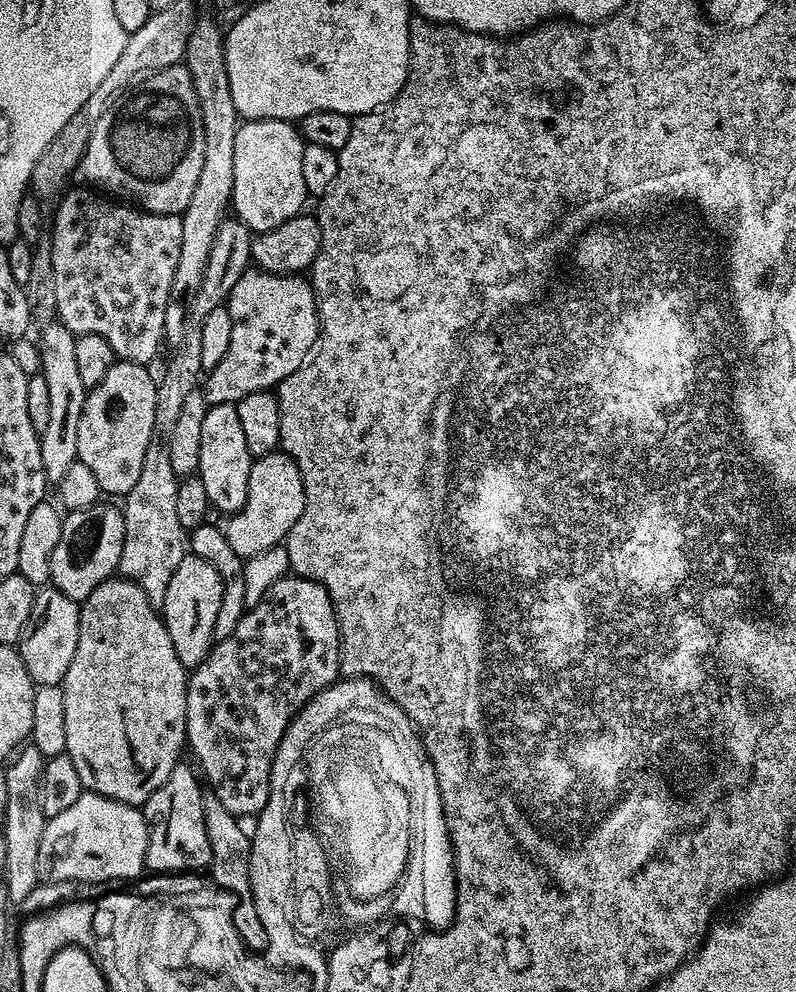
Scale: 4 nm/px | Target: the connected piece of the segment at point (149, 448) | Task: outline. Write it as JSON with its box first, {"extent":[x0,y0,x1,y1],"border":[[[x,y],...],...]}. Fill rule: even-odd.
{"extent":[118,218,252,610],"border":[[[225,218],[218,226],[218,234],[214,234],[214,244],[210,246],[210,258],[206,261],[206,274],[202,274],[202,286],[198,289],[198,298],[188,311],[188,321],[185,322],[186,334],[182,334],[182,342],[171,349],[172,357],[164,368],[164,373],[159,373],[154,398],[154,426],[150,429],[150,443],[146,446],[146,455],[142,457],[142,470],[138,473],[138,482],[134,490],[130,490],[122,500],[124,514],[124,541],[122,542],[122,558],[118,569],[119,575],[125,580],[133,580],[150,598],[150,602],[157,610],[163,609],[166,590],[170,587],[170,577],[174,570],[178,570],[178,562],[186,554],[186,529],[182,522],[178,522],[178,486],[180,480],[174,474],[174,466],[170,466],[170,438],[174,425],[182,411],[182,401],[186,394],[197,389],[201,383],[202,373],[202,325],[204,319],[210,315],[210,310],[221,307],[230,298],[230,290],[242,274],[249,271],[252,264],[252,231],[244,223],[235,218]]]}

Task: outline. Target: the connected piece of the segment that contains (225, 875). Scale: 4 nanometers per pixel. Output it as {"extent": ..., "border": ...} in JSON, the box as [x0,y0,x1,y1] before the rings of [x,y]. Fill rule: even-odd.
{"extent":[204,795,268,954],"border":[[[205,795],[204,813],[206,814],[206,838],[210,838],[210,850],[212,851],[210,879],[213,884],[217,884],[219,888],[228,889],[236,897],[234,926],[245,949],[256,954],[263,953],[268,947],[268,935],[258,918],[258,906],[254,906],[254,898],[250,890],[251,839],[246,834],[242,834],[242,829],[236,821],[237,816],[230,810],[226,810],[226,806],[222,806],[222,802],[218,802],[216,796]]]}

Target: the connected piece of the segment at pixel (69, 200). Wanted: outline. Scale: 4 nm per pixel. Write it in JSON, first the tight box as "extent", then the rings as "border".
{"extent":[50,186,182,365],"border":[[[76,186],[73,192],[65,191],[58,203],[56,217],[50,220],[58,302],[55,319],[64,324],[66,330],[70,330],[75,337],[98,334],[98,338],[106,338],[117,360],[151,365],[151,360],[160,352],[160,344],[165,343],[166,302],[170,298],[174,270],[178,270],[178,250],[182,250],[180,216],[145,212],[84,186]]]}

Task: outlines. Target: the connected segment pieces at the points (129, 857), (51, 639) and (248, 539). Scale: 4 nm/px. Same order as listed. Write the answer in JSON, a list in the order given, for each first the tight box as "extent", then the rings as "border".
[{"extent":[41,792,148,882],"border":[[[83,792],[62,814],[47,817],[41,849],[52,848],[53,880],[102,882],[132,880],[146,872],[148,821],[139,807],[123,804],[96,792]]]},{"extent":[18,586,80,686],"border":[[[44,586],[34,598],[28,625],[18,641],[18,651],[33,684],[37,686],[63,685],[66,670],[74,662],[74,650],[78,650],[78,626],[80,625],[80,604],[66,598],[58,589]]]},{"extent":[223,450,306,558],"border":[[[282,450],[255,457],[250,466],[250,486],[246,490],[246,506],[242,506],[240,512],[231,513],[223,521],[226,542],[230,542],[234,554],[238,554],[241,558],[262,554],[262,550],[283,545],[290,526],[294,526],[294,522],[302,518],[302,506],[306,506],[306,494],[296,460]]]}]

